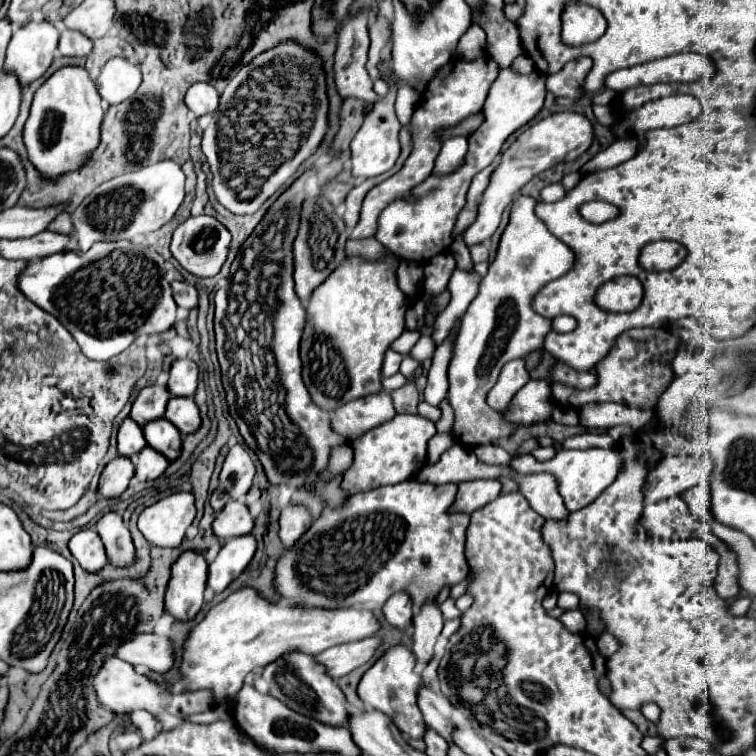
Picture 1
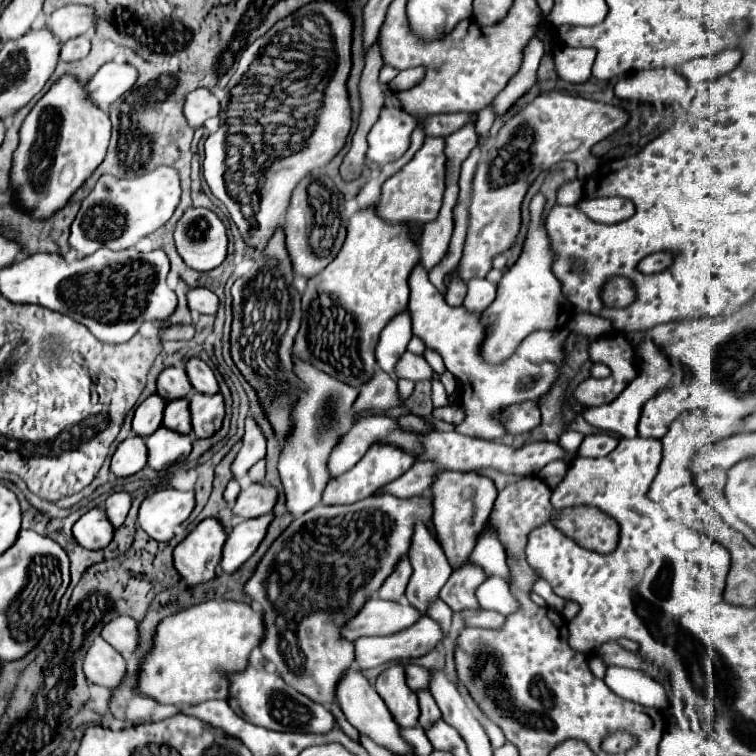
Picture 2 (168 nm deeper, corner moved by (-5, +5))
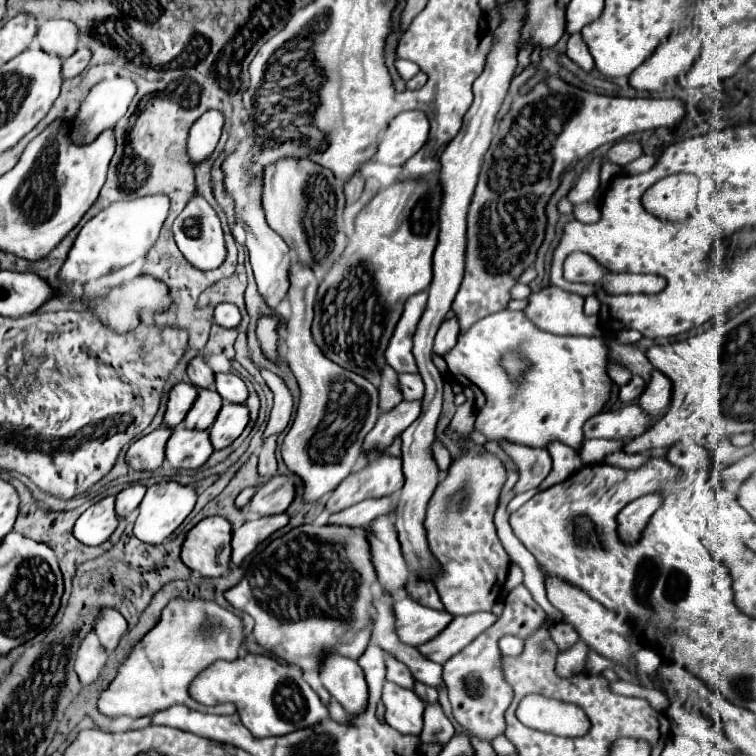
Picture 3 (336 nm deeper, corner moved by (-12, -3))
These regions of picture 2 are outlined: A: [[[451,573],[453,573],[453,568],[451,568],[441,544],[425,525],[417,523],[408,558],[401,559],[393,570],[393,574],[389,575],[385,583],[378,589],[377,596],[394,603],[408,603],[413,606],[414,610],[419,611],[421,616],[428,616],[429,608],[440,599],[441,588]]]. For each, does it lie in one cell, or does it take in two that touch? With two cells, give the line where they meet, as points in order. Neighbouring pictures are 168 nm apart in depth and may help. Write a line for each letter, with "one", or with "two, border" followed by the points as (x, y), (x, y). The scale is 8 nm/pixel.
A: two, border (408, 558), (411, 574), (403, 596), (405, 602)

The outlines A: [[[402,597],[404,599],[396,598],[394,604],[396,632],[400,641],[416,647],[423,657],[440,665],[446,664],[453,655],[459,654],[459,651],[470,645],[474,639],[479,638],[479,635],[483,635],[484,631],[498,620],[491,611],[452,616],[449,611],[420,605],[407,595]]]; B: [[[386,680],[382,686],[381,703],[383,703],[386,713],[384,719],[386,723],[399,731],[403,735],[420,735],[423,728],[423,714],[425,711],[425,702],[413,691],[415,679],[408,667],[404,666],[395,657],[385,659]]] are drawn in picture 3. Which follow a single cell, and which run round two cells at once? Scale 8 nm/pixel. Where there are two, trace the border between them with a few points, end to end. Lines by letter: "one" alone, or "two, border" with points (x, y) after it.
A: two, border (454, 616), (445, 628), (430, 640), (420, 644), (417, 648)
B: two, border (386, 680), (399, 685), (412, 690)

